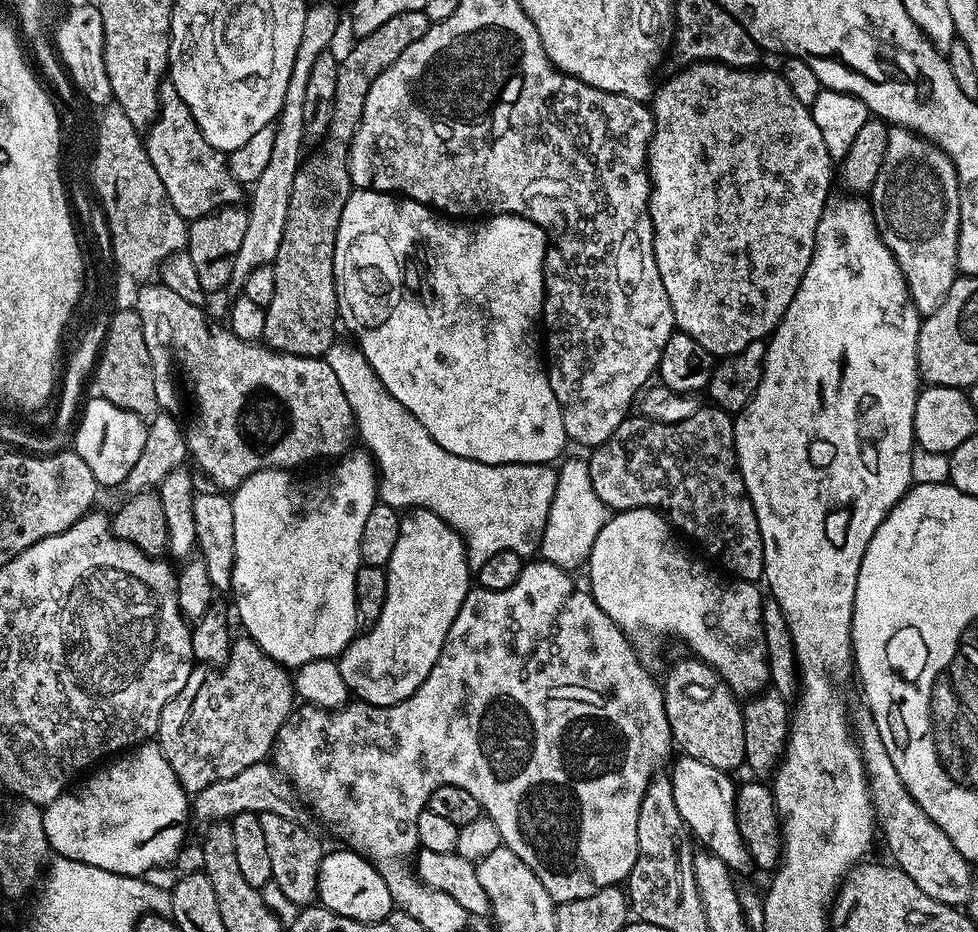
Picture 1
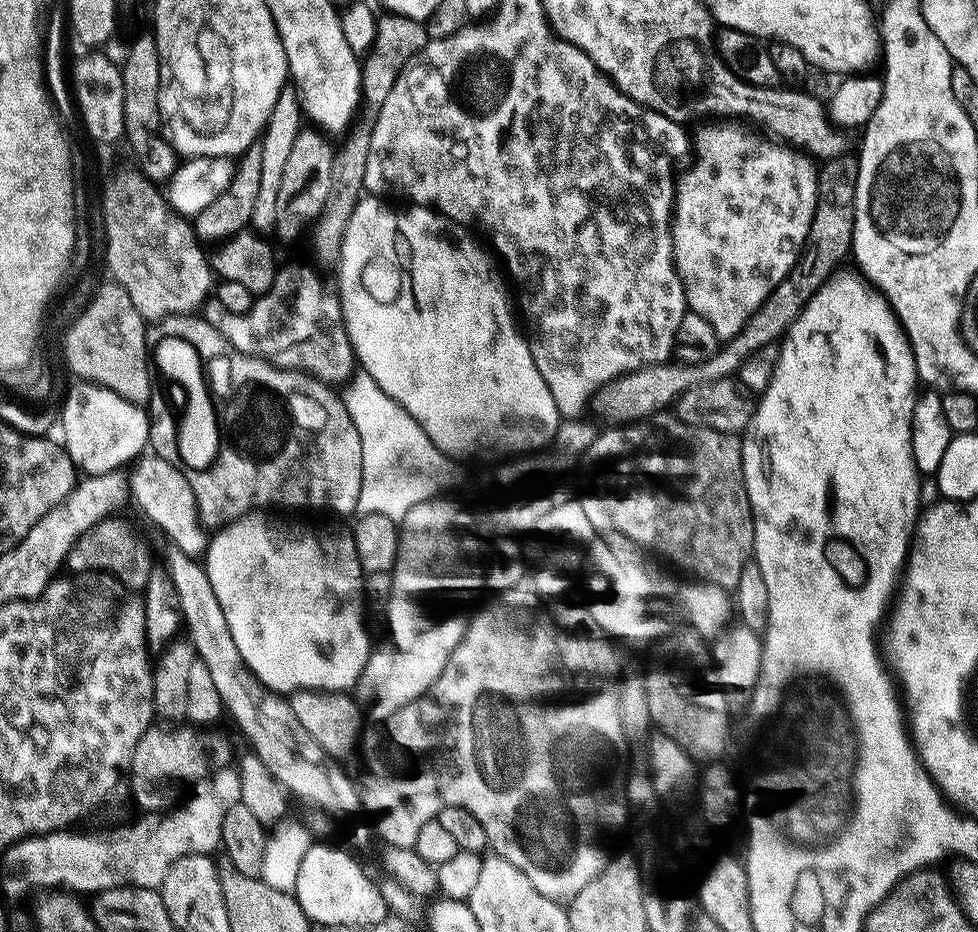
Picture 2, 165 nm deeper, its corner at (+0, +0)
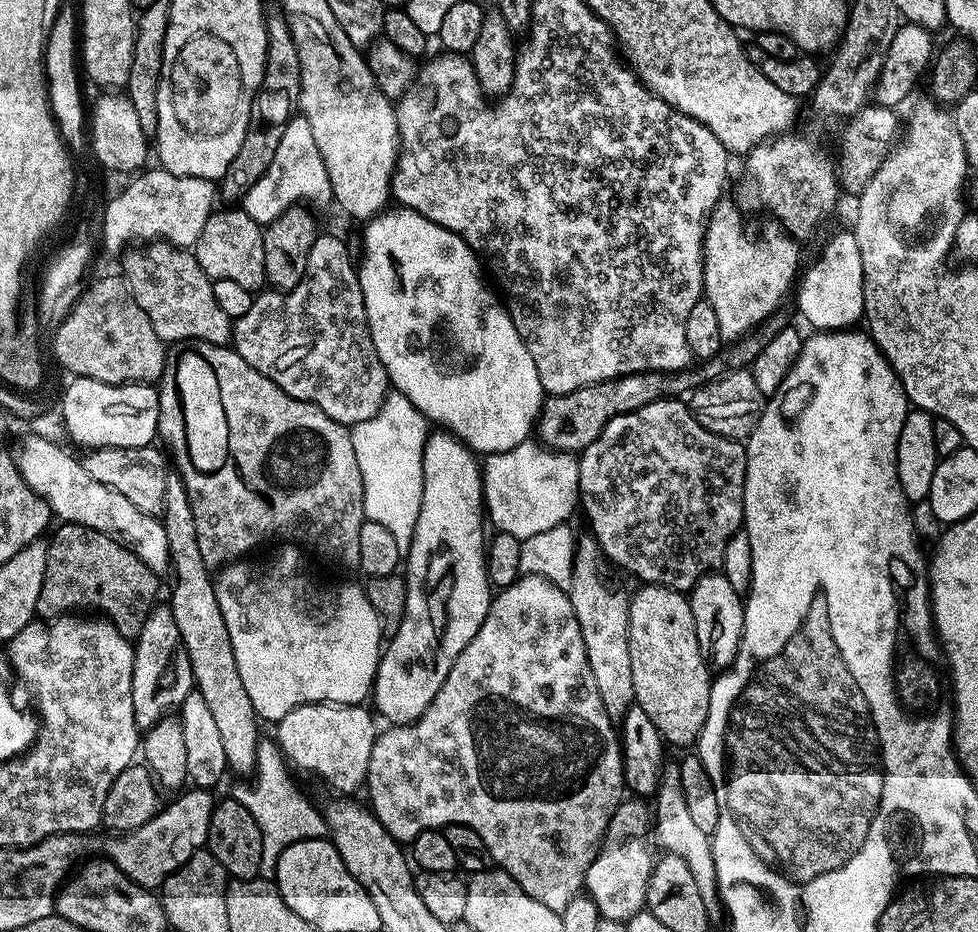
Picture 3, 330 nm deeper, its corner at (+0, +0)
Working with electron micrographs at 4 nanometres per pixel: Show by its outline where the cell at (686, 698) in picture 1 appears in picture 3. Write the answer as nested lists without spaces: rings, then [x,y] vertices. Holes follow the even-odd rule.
[[[644,584],[640,586],[636,593],[631,593],[628,601],[628,617],[630,618],[630,666],[634,670],[634,694],[636,695],[635,707],[646,710],[646,715],[650,717],[650,722],[654,722],[654,726],[660,731],[661,737],[669,745],[677,744],[680,748],[686,747],[687,744],[695,745],[700,739],[700,731],[706,722],[714,676],[708,664],[702,658],[700,647],[696,645],[696,631],[692,629],[692,611],[690,610],[688,596],[683,592],[675,592],[672,588],[663,588],[660,584]]]

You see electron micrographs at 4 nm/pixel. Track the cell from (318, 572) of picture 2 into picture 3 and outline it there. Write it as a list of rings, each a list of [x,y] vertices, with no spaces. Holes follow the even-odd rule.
[[[284,546],[273,560],[264,560],[261,564],[251,564],[251,559],[240,558],[229,562],[215,573],[216,597],[222,610],[222,618],[226,622],[226,630],[230,630],[230,646],[234,646],[234,658],[238,662],[238,674],[242,674],[242,686],[246,686],[246,694],[250,694],[250,702],[254,706],[257,717],[261,721],[279,722],[303,704],[355,704],[363,705],[369,699],[372,684],[376,681],[376,668],[380,665],[382,655],[382,633],[378,614],[374,614],[374,606],[370,606],[367,591],[356,584],[311,584],[308,572],[304,569],[305,553],[296,546]]]

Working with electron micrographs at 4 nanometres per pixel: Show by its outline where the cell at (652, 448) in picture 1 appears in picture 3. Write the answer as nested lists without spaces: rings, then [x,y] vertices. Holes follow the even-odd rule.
[[[665,398],[656,400],[652,404],[642,406],[633,412],[622,414],[614,418],[602,430],[602,434],[589,448],[579,453],[580,487],[579,503],[584,504],[584,512],[592,523],[591,535],[600,543],[600,549],[605,557],[612,560],[624,572],[637,576],[644,584],[660,584],[663,588],[672,588],[675,592],[691,593],[693,586],[704,576],[715,573],[724,567],[724,555],[730,538],[741,531],[744,523],[744,483],[746,482],[746,458],[748,457],[745,445],[738,440],[727,440],[725,436],[714,434],[701,426],[692,413],[691,407],[683,399]]]

